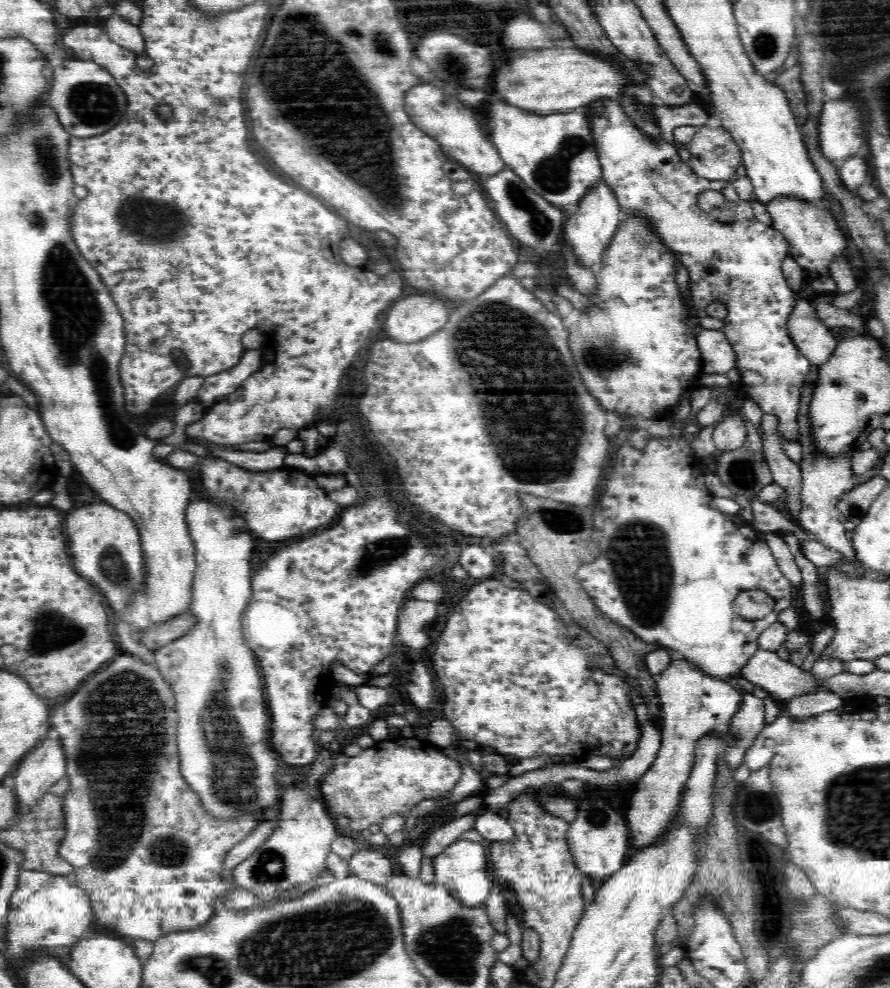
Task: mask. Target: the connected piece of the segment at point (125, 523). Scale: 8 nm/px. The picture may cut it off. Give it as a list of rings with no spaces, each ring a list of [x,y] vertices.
[[[93,501],[66,512],[64,528],[68,533],[68,545],[72,547],[72,561],[80,577],[88,579],[103,593],[107,609],[120,612],[124,599],[144,584],[144,557],[141,551],[140,533],[132,517],[104,501]]]

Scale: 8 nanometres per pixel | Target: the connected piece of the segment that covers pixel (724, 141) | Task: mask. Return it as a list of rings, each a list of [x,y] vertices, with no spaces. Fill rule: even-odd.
[[[702,126],[698,128],[694,138],[683,146],[687,148],[690,153],[690,158],[688,160],[689,165],[702,179],[707,178],[711,181],[731,181],[736,177],[735,173],[736,170],[738,170],[738,166],[743,164],[740,147],[723,127],[720,127],[717,130],[712,130],[712,128]],[[716,148],[724,148],[726,151],[723,155],[718,156],[714,153]]]

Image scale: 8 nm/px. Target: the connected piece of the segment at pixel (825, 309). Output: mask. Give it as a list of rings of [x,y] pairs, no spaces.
[[[815,294],[812,303],[820,322],[829,329],[839,329],[842,326],[849,328],[862,328],[860,318],[846,308],[836,308],[831,305],[836,294]]]

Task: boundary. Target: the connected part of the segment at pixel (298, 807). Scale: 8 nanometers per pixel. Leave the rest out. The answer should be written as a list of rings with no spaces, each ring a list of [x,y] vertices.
[[[288,788],[284,792],[278,828],[274,828],[270,838],[234,868],[234,885],[254,891],[262,899],[275,899],[286,889],[309,882],[326,870],[326,858],[331,852],[337,831],[338,826],[334,826],[326,804],[312,800],[305,790]]]

